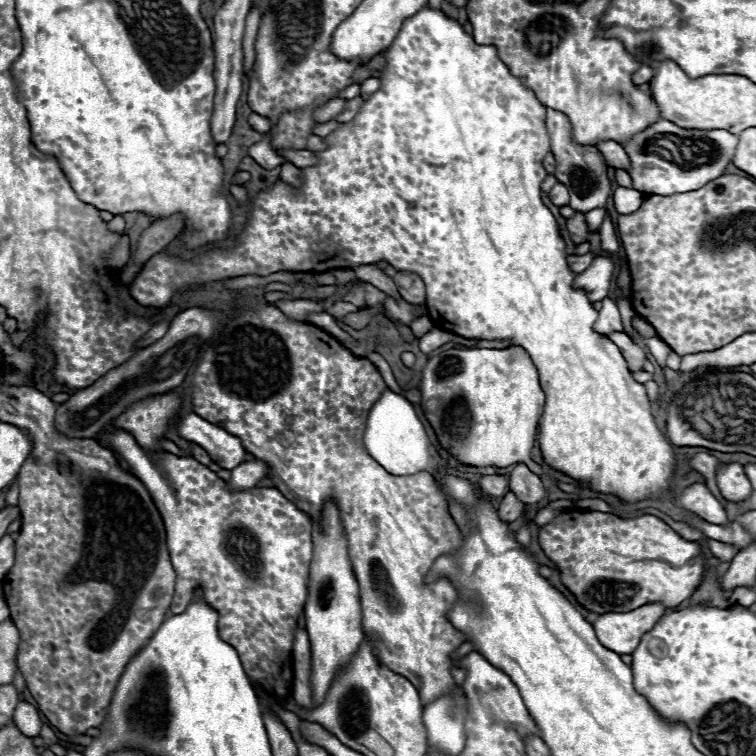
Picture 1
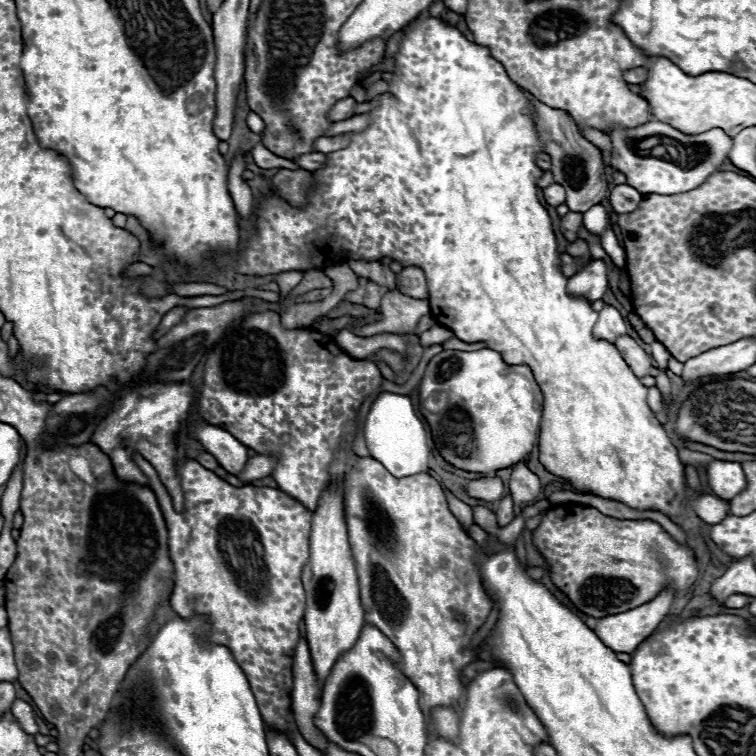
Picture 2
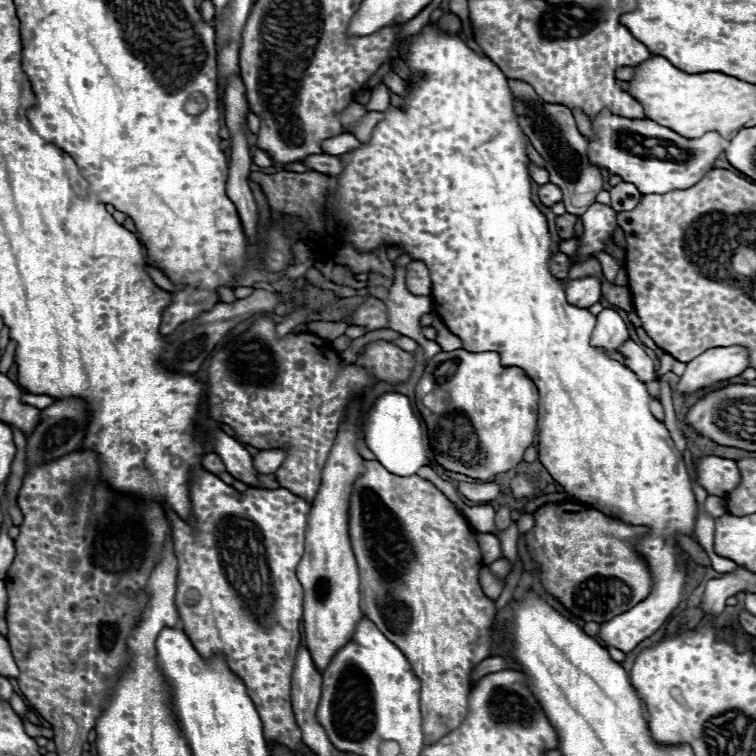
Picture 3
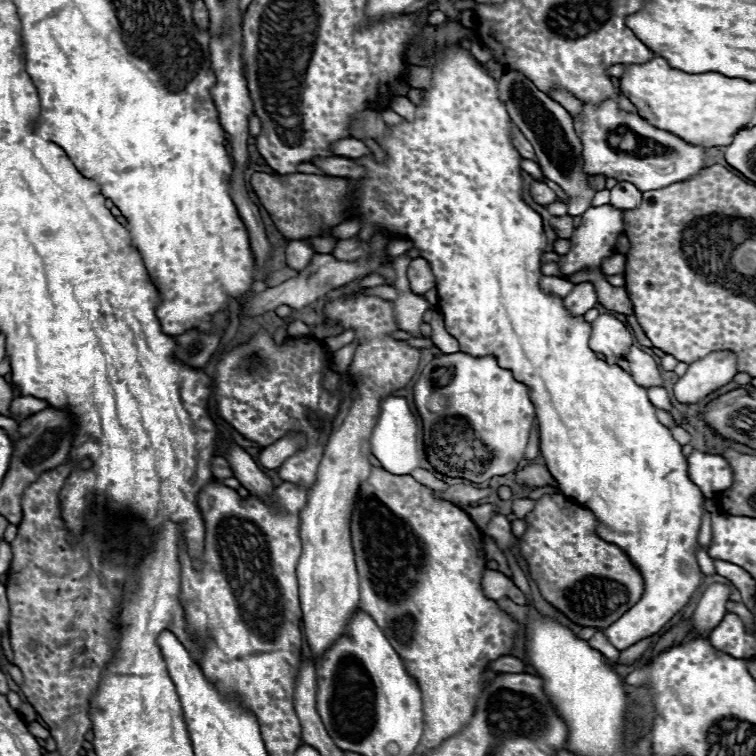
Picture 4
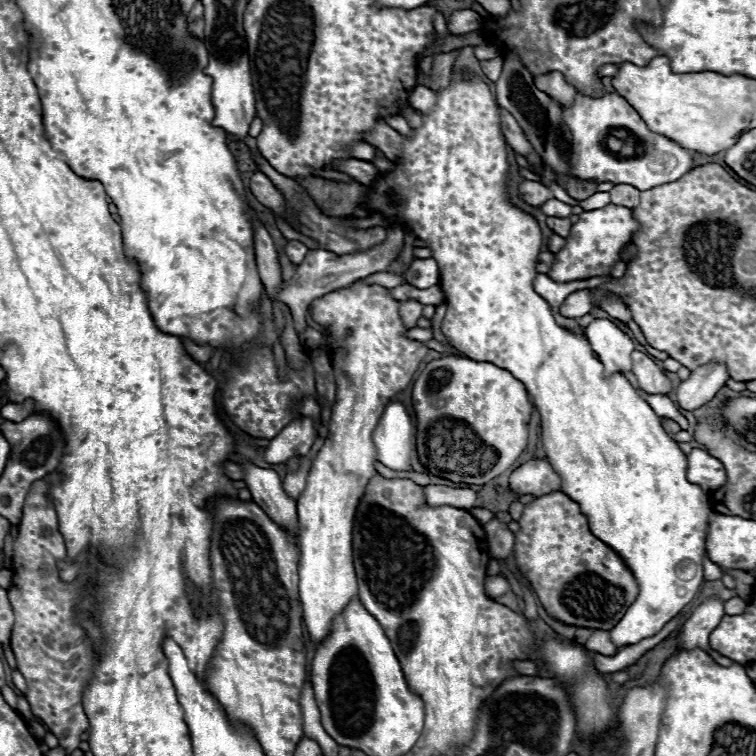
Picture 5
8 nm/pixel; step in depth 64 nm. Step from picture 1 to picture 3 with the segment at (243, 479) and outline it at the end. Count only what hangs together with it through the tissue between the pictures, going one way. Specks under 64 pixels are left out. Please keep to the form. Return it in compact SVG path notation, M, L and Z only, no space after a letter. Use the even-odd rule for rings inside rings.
M262 450L258 452L252 462L254 462L254 470L258 474L274 474L278 470L278 466L284 460L284 450Z

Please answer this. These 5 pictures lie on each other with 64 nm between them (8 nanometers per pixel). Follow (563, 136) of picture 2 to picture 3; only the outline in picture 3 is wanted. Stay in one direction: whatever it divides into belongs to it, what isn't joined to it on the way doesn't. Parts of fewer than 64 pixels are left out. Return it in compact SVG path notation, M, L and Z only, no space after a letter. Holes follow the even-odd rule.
M508 80L508 86L516 98L514 106L516 106L516 114L520 118L520 126L528 134L532 146L546 160L546 170L550 172L550 182L560 186L564 192L562 202L566 206L566 212L582 216L584 210L588 210L588 206L592 206L596 196L604 190L602 188L602 184L604 184L602 170L598 166L594 166L588 158L588 140L578 132L578 128L574 124L574 116L566 106L556 106L556 104L544 102L532 90L532 86L528 86L526 82Z

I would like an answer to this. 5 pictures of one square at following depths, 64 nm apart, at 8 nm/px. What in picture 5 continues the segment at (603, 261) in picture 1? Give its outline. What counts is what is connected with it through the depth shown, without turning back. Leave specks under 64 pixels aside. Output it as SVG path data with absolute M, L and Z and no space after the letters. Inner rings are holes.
M588 288L584 290L576 290L572 292L564 304L560 306L560 314L566 318L582 318L584 314L588 314L592 310L594 302L592 302L592 292Z

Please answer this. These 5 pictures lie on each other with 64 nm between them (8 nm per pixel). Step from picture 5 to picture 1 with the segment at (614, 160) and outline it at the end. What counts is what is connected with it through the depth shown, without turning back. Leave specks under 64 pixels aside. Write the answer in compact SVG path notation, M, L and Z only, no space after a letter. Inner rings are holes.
M660 120L652 124L648 130L636 134L632 142L624 144L626 154L630 156L632 168L628 174L632 176L632 184L636 190L646 192L646 194L658 194L658 196L672 196L672 194L682 194L682 192L692 192L700 190L714 178L722 176L726 166L732 162L738 146L738 136L716 128L716 130L692 130L692 128L682 128L670 120ZM664 140L670 140L678 148L678 156L674 160L664 160L658 152L656 146L664 146Z

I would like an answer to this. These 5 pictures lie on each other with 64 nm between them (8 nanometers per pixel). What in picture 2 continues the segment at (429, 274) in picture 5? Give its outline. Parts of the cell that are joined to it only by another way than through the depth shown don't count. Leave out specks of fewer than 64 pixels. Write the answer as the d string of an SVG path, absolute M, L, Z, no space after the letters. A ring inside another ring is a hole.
M404 268L402 272L396 274L396 284L398 284L398 290L410 298L416 298L416 300L424 300L428 296L428 286L426 286L426 278L424 278L424 272L420 268Z

